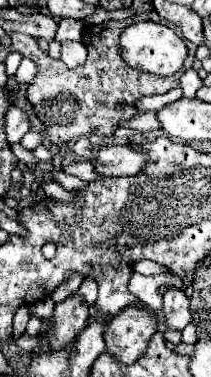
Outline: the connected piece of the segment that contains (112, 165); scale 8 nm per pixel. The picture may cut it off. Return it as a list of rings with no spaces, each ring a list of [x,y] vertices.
[[[103,146],[95,154],[93,166],[101,178],[135,176],[143,168],[143,154],[131,150],[129,146]]]

